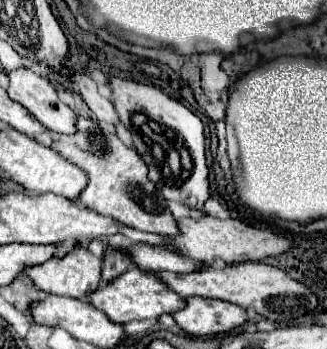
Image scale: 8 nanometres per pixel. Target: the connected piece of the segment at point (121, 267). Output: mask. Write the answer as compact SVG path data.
M107 251L105 259L103 259L103 275L101 275L101 283L111 283L117 275L127 271L127 257L121 251Z

